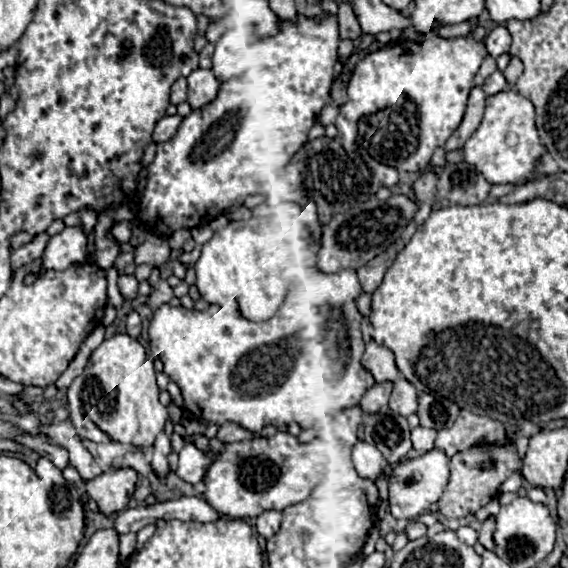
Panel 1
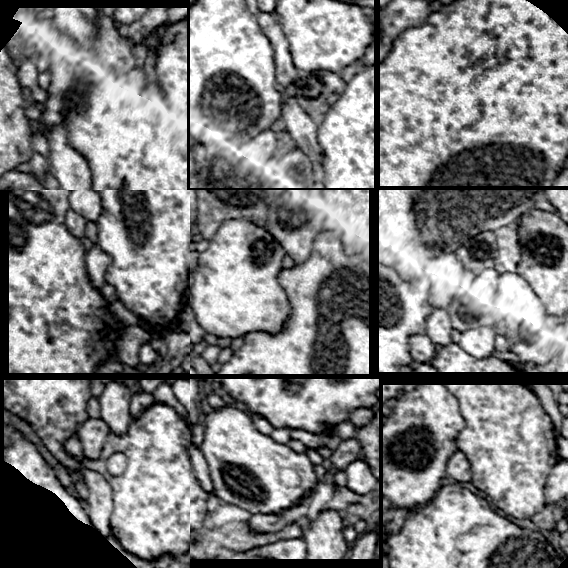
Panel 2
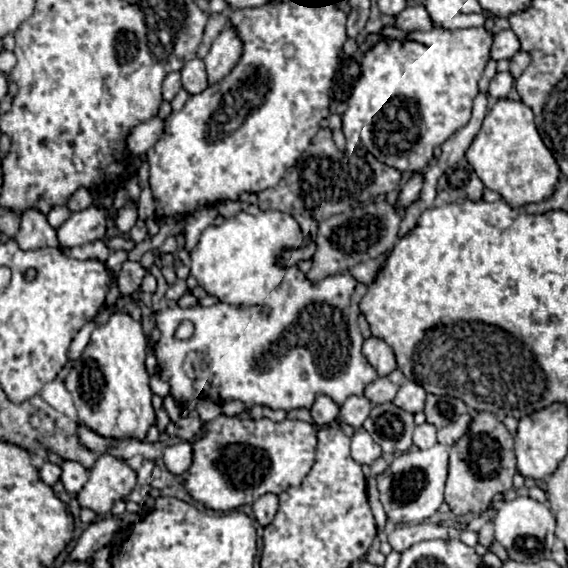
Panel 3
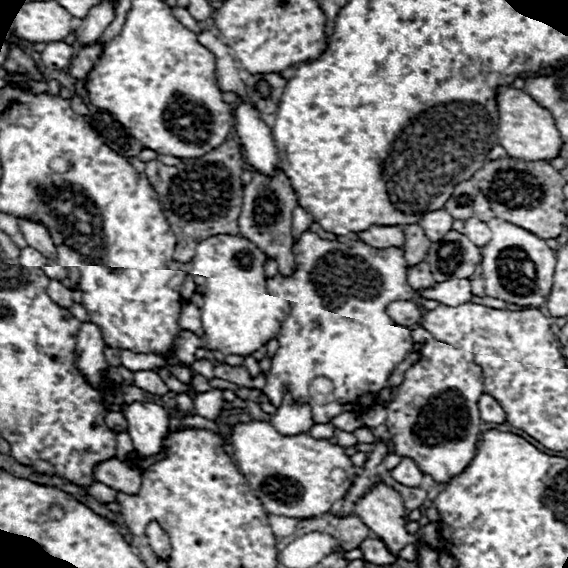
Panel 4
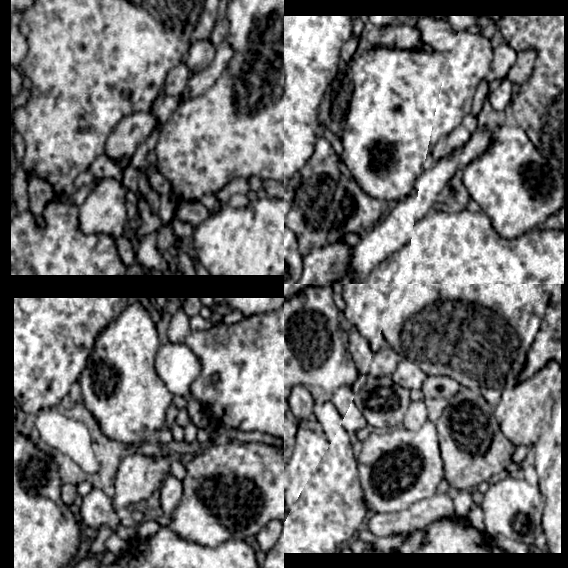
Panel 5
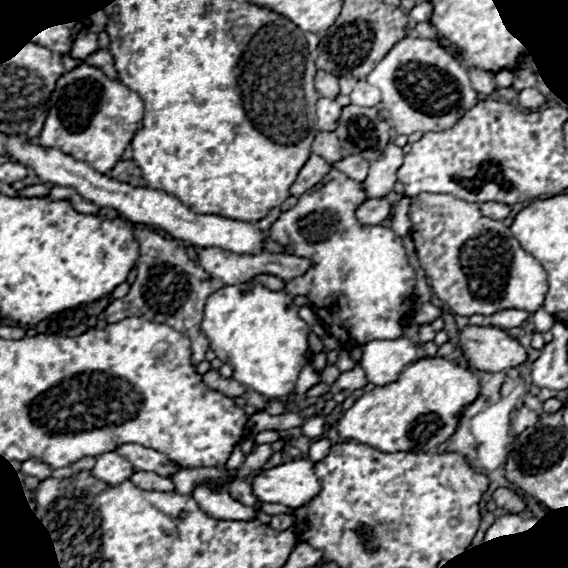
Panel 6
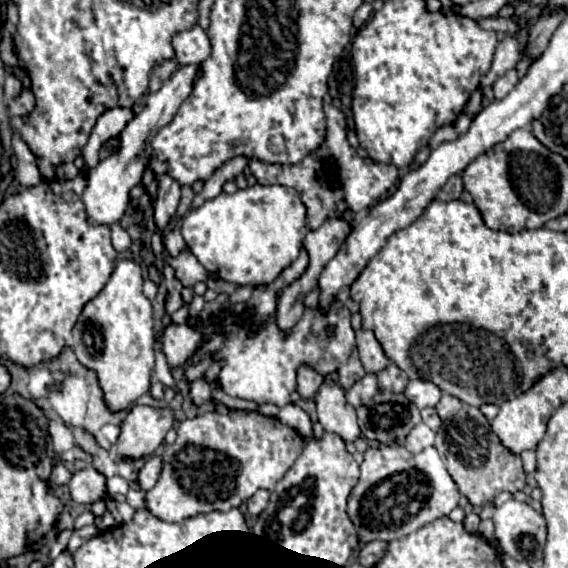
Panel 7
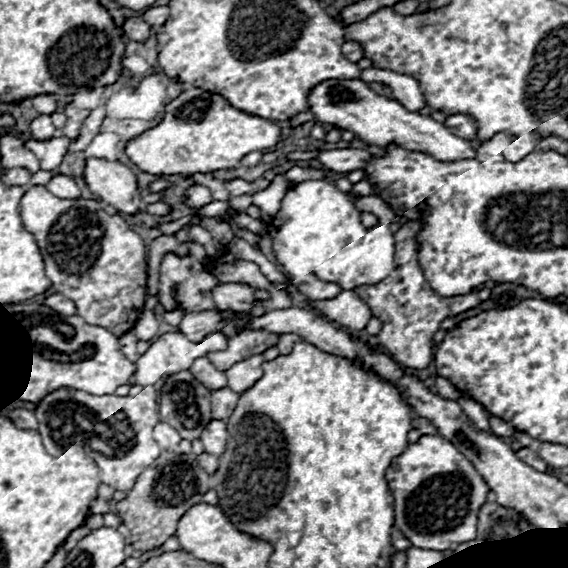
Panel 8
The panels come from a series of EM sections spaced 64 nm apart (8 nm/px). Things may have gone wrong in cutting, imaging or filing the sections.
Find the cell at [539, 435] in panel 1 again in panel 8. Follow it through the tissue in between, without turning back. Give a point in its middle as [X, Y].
[204, 532]

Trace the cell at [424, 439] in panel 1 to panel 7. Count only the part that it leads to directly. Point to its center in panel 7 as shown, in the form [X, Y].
[421, 437]

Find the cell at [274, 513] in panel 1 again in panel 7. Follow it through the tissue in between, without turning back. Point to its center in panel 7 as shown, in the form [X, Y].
[258, 503]

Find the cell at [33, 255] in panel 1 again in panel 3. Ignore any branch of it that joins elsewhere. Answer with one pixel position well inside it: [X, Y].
[36, 232]

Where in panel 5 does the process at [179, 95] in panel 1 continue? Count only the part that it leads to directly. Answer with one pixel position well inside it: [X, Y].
[176, 84]

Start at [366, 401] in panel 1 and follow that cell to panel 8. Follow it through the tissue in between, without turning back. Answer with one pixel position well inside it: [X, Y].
[222, 402]

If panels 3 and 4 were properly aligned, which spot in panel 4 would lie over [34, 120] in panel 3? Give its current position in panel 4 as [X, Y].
[30, 428]

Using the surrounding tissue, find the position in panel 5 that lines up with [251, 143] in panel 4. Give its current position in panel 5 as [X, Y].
[391, 228]

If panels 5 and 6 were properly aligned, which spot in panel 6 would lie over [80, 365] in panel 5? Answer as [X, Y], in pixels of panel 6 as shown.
[429, 452]

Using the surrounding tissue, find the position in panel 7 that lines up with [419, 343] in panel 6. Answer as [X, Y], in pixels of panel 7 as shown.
[172, 380]

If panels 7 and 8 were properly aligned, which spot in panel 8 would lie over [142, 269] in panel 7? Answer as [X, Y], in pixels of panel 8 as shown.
[264, 148]

